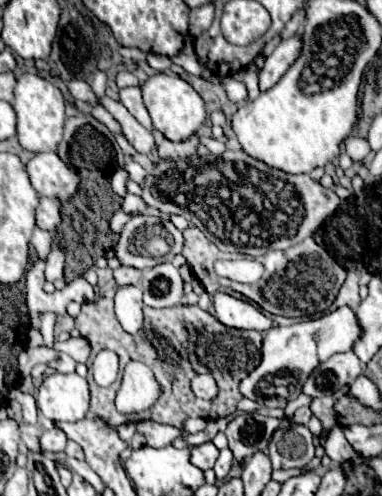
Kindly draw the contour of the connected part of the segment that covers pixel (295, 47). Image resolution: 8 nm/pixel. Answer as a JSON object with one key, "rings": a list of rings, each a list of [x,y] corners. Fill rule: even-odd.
{"rings":[[[295,34],[289,40],[283,40],[271,56],[267,56],[263,68],[259,70],[259,88],[269,90],[275,82],[279,82],[279,78],[287,72],[287,68],[297,60],[301,52],[301,38]]]}

